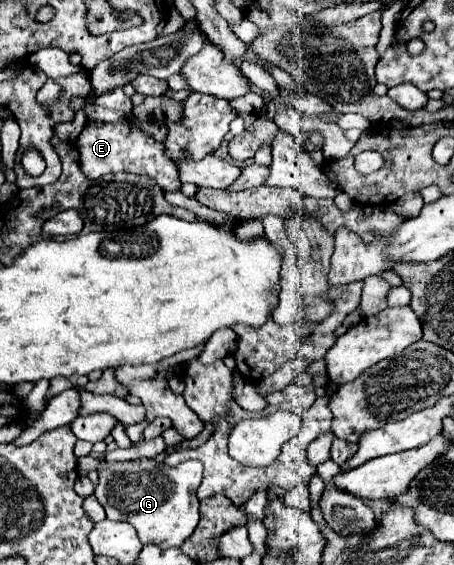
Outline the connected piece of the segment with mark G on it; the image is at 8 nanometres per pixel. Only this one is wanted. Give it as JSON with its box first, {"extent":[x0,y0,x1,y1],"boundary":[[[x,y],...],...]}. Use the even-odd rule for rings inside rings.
{"extent":[95,461,203,547],"boundary":[[[145,461],[103,463],[99,467],[99,483],[95,495],[105,507],[107,519],[131,523],[143,543],[157,543],[161,547],[179,547],[199,523],[199,499],[195,495],[201,483],[203,465],[195,461],[177,467],[157,465]]]}

